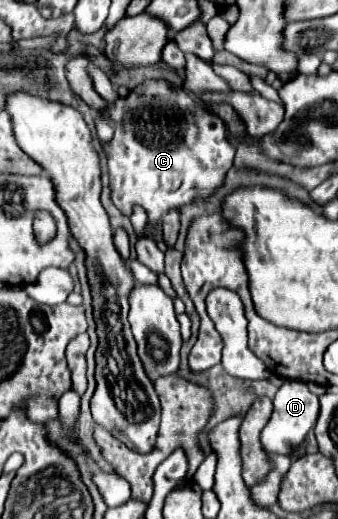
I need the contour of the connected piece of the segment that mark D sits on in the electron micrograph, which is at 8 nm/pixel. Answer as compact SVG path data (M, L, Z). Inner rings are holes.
M284 380L280 390L274 396L274 412L268 420L268 424L260 432L260 444L266 452L292 456L292 452L302 444L304 436L314 428L318 418L318 396L314 396L306 382L302 380Z

